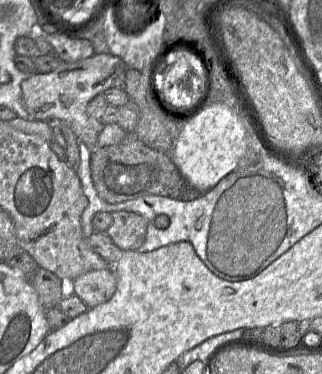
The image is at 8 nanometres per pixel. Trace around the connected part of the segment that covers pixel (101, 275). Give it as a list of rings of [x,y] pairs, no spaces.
[[[113,268],[88,271],[73,280],[73,292],[89,308],[112,298],[116,291],[116,276]]]

